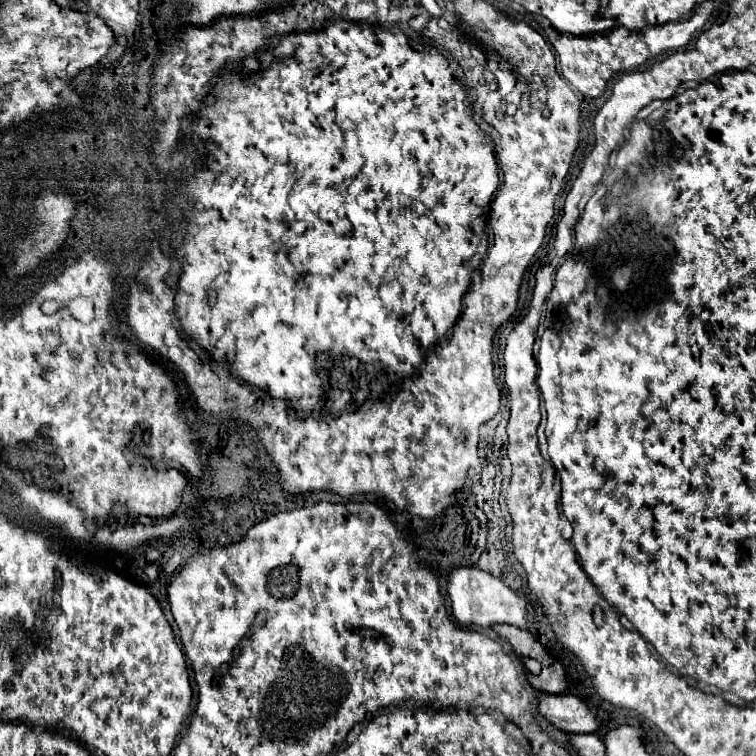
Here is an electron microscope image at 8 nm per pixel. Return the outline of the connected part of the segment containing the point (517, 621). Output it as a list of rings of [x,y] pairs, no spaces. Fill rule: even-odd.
[[[478,567],[454,569],[448,577],[448,595],[452,599],[452,613],[460,625],[492,627],[496,623],[508,623],[518,629],[528,629],[528,601],[504,581]]]

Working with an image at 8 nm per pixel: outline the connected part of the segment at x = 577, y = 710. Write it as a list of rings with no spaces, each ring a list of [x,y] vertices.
[[[540,695],[540,713],[566,733],[596,733],[600,721],[596,713],[576,695]]]

